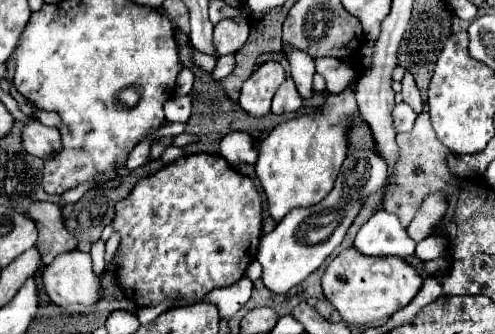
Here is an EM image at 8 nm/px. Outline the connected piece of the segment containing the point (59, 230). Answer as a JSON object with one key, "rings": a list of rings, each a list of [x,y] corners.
{"rings":[[[32,202],[26,214],[36,222],[38,228],[36,248],[42,254],[42,264],[50,264],[58,254],[76,248],[76,240],[66,230],[62,220],[62,210],[58,204]]]}

